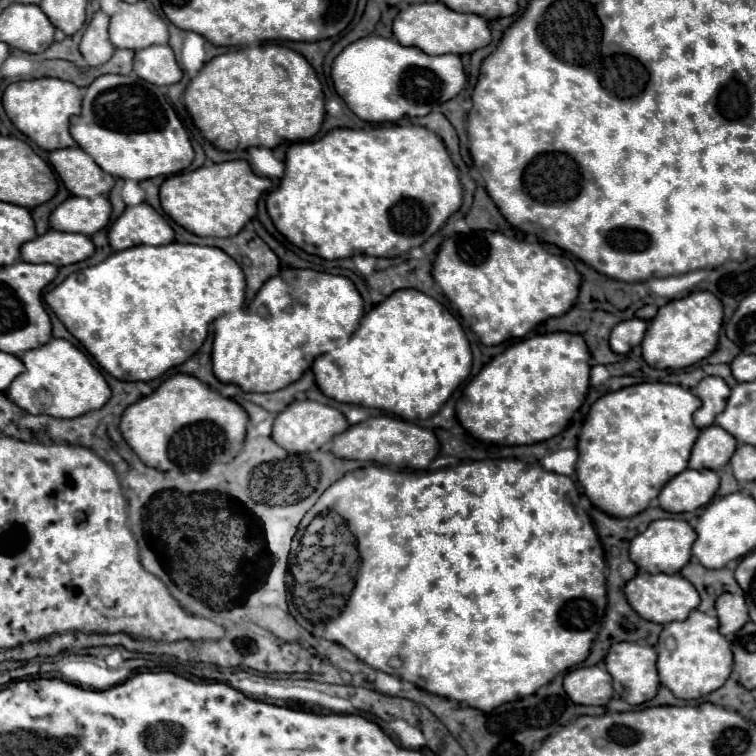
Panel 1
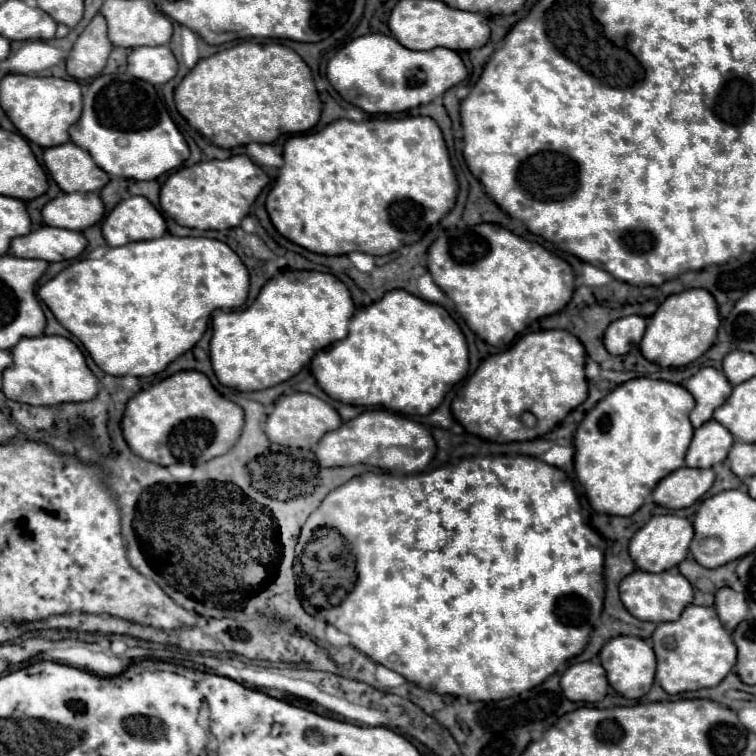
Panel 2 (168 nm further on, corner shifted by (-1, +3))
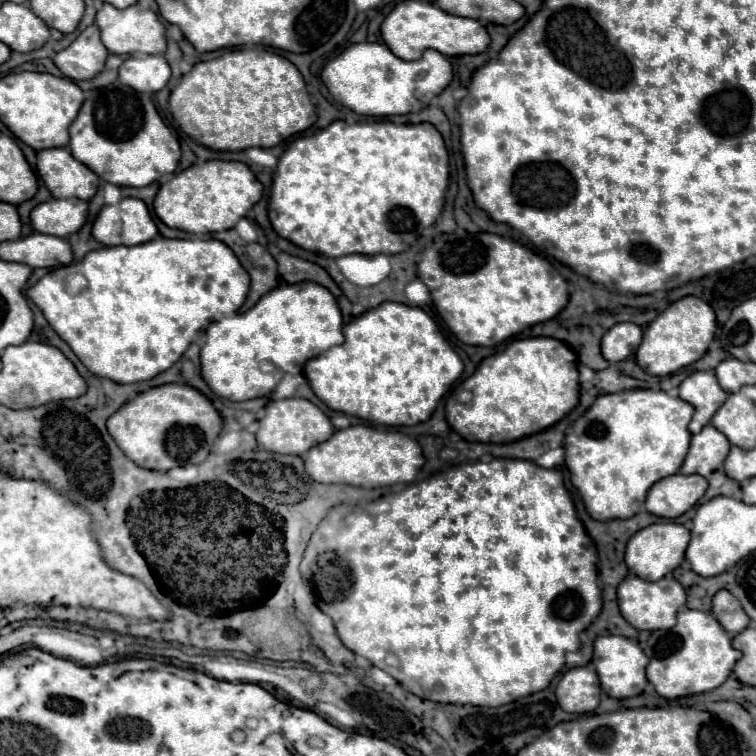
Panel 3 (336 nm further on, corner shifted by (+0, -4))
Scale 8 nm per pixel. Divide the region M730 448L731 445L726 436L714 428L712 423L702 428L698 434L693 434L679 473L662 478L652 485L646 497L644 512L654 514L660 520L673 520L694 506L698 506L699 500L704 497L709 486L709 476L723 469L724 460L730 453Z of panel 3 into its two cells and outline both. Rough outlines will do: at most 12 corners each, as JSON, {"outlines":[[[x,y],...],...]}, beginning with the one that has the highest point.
{"outlines":[[[709,423],[693,434],[679,474],[709,479],[730,448]],[[672,474],[652,485],[644,512],[673,520],[709,486],[698,474]]]}

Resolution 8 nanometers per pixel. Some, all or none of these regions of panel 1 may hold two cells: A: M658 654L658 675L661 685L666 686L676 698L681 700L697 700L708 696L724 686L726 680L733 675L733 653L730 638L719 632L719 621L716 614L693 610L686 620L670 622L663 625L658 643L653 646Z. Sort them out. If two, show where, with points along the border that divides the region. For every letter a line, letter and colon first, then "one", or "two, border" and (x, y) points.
A: one

